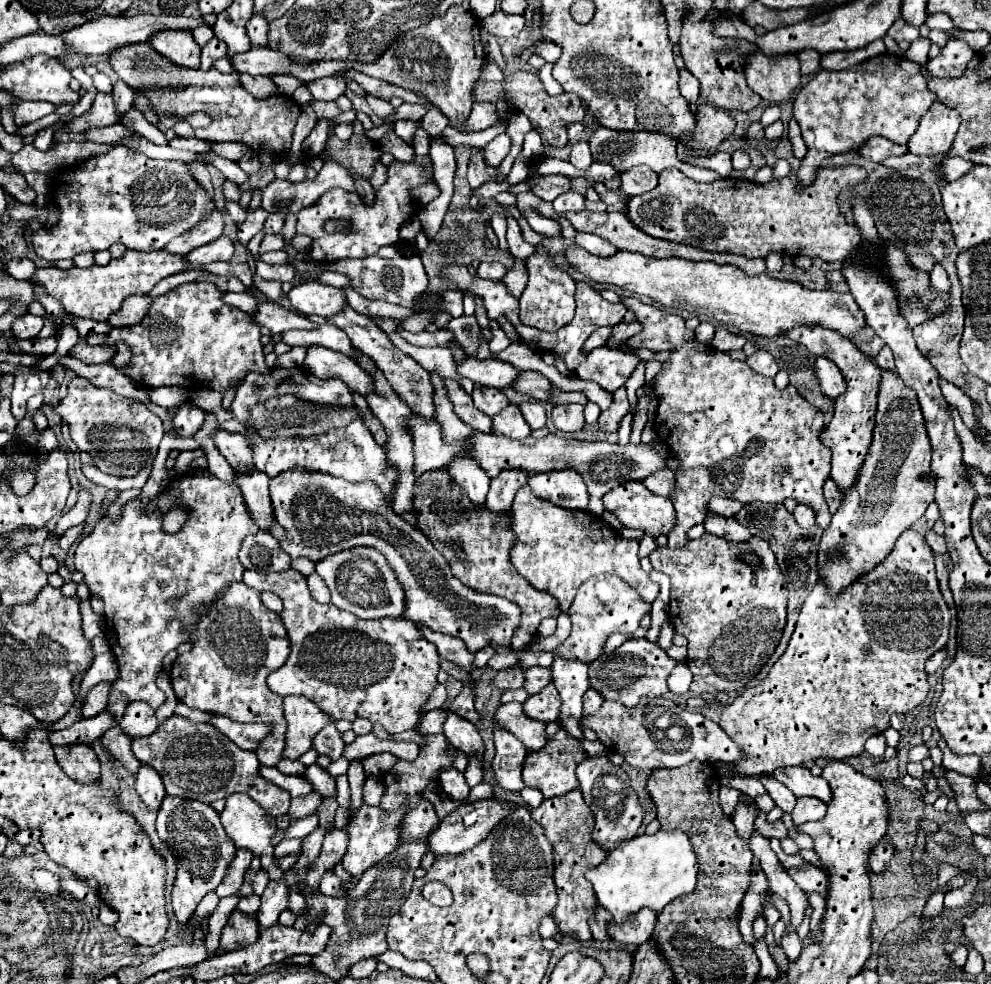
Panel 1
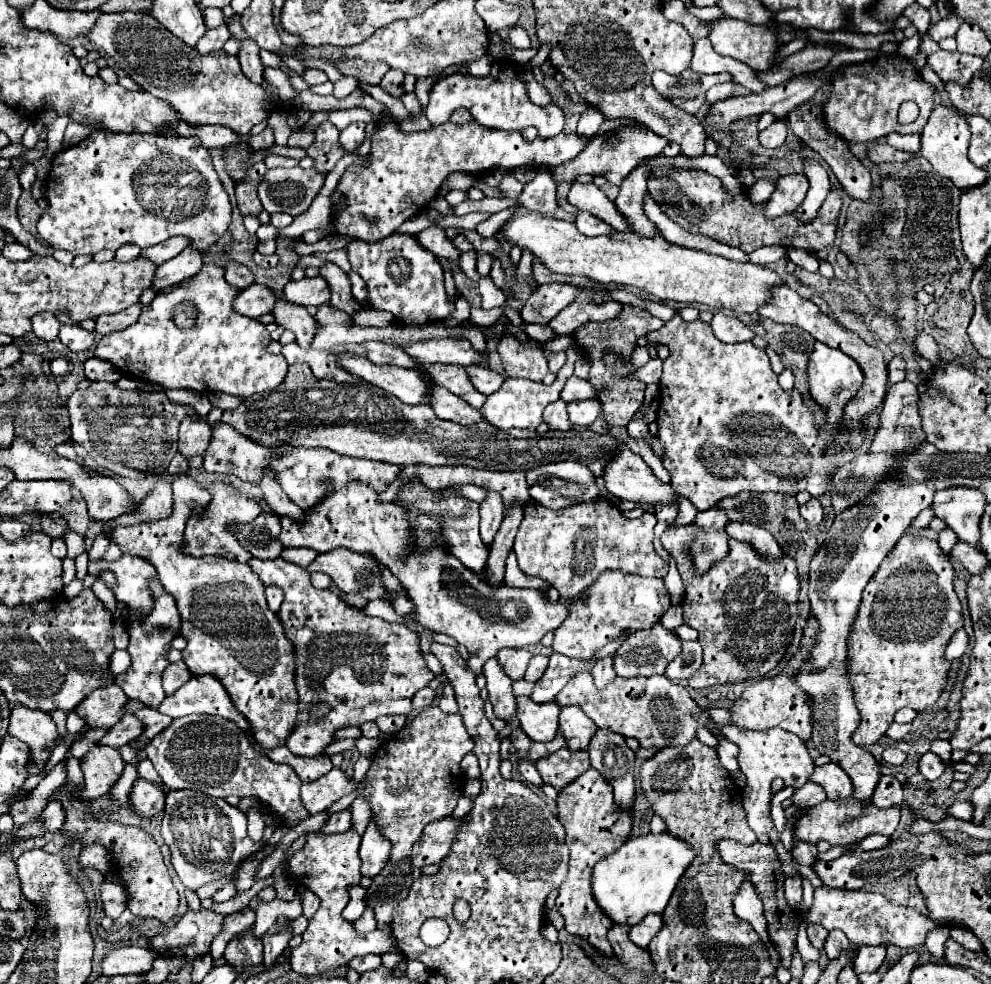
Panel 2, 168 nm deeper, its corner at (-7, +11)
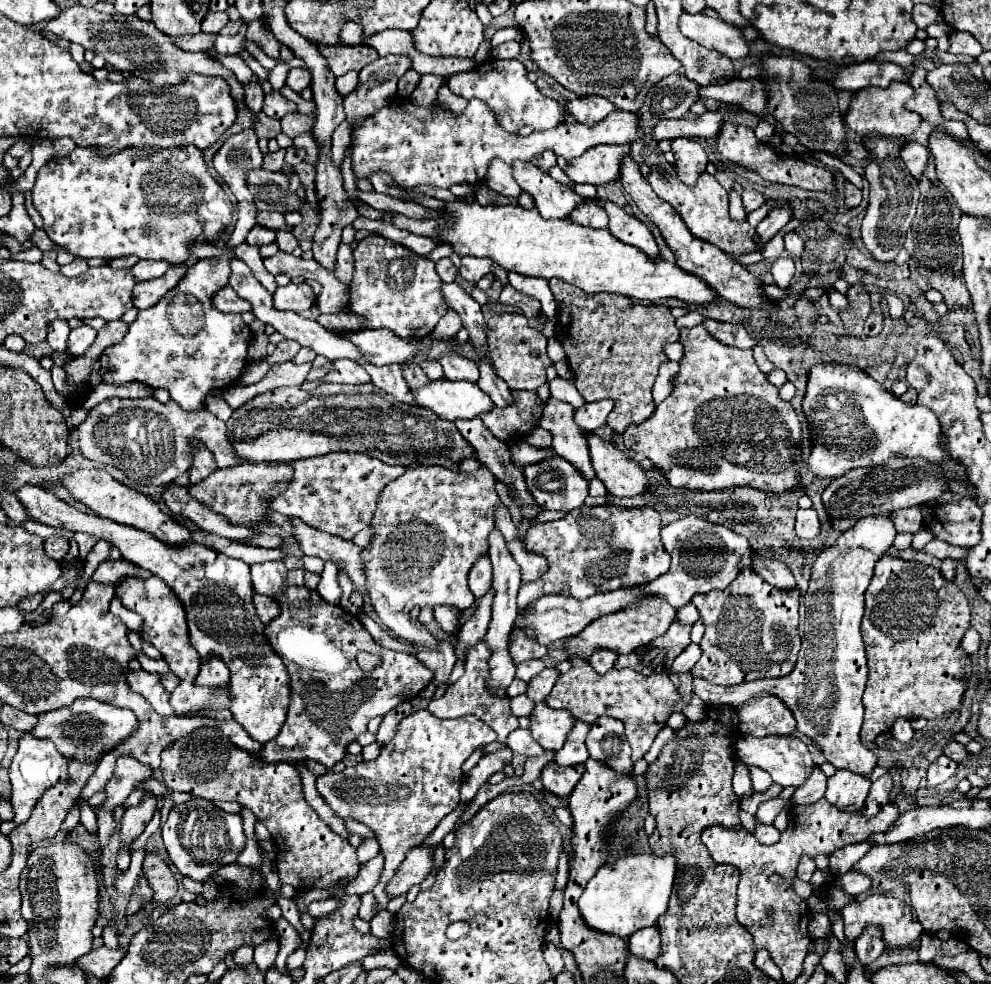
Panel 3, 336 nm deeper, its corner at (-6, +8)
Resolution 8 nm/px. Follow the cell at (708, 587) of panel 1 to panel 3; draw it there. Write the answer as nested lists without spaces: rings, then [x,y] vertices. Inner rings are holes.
[[[742,571],[742,575],[738,575],[738,579],[726,591],[694,595],[692,603],[698,607],[700,617],[704,619],[706,633],[700,641],[702,657],[694,665],[692,675],[714,685],[740,685],[760,677],[788,675],[794,669],[800,651],[798,597],[798,589],[778,591],[752,571]],[[762,661],[768,661],[768,673],[742,671]]]

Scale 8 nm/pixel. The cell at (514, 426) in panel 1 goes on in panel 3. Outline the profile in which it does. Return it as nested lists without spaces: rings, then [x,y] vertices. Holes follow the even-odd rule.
[[[514,391],[514,399],[518,399],[514,407],[496,407],[496,411],[480,415],[484,427],[496,439],[508,441],[524,437],[540,421],[540,411],[544,409],[544,405],[538,405],[536,391]]]

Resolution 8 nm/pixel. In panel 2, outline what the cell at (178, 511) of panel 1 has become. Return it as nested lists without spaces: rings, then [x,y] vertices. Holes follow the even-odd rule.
[[[189,474],[173,476],[173,512],[165,520],[137,524],[137,526],[121,526],[111,530],[111,540],[115,540],[123,552],[133,556],[143,556],[151,560],[157,568],[159,580],[163,588],[175,598],[179,614],[181,614],[181,634],[187,640],[187,648],[183,650],[183,662],[191,670],[191,674],[215,676],[225,690],[229,692],[235,708],[253,724],[253,738],[263,750],[273,750],[283,746],[291,730],[295,728],[295,718],[299,710],[299,696],[295,690],[295,656],[293,644],[285,636],[281,620],[275,612],[267,608],[265,600],[265,584],[255,576],[249,564],[235,564],[223,558],[193,558],[179,552],[183,540],[183,528],[195,508],[203,508],[211,496],[209,492]]]

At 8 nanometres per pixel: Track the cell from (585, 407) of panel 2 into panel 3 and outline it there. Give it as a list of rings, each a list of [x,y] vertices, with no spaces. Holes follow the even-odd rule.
[[[600,399],[594,403],[586,403],[584,407],[574,411],[574,421],[582,431],[594,431],[606,423],[606,417],[612,409],[614,409],[612,399]]]

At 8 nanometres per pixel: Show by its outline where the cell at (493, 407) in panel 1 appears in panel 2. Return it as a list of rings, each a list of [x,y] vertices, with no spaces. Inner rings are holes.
[[[473,366],[473,368],[465,368],[465,370],[467,370],[469,380],[473,382],[473,386],[475,386],[481,394],[485,394],[485,396],[497,392],[497,388],[505,382],[505,378],[503,378],[501,374],[489,370],[489,368],[485,368],[485,366]]]

